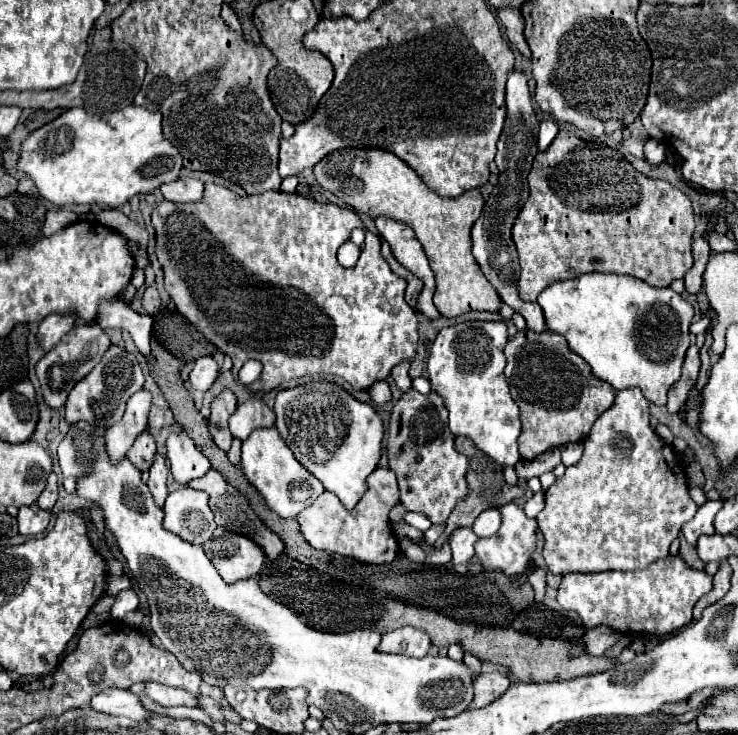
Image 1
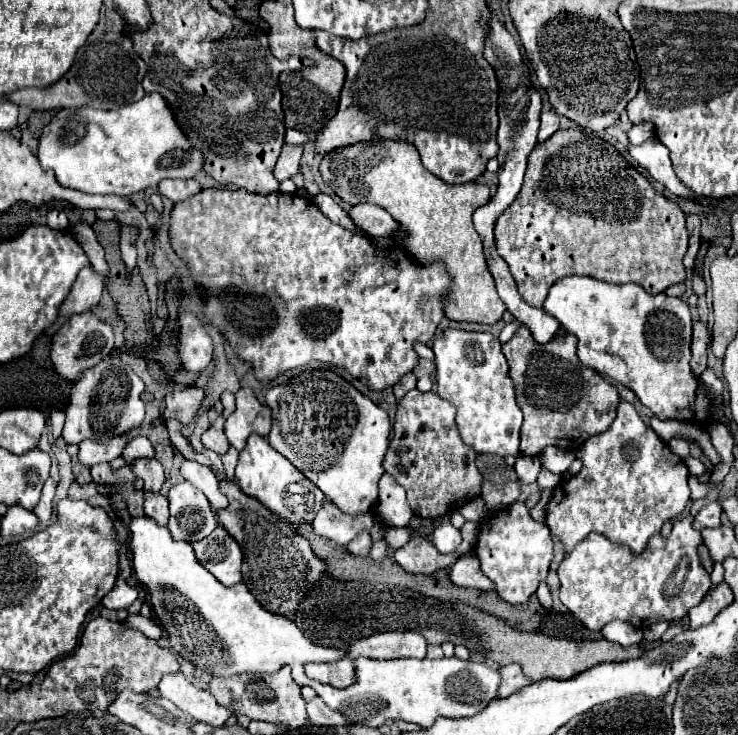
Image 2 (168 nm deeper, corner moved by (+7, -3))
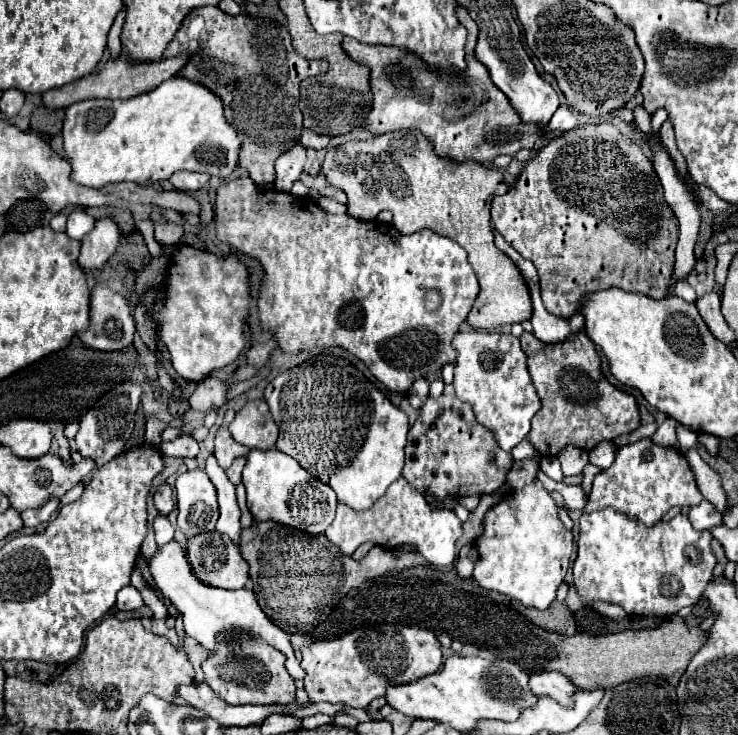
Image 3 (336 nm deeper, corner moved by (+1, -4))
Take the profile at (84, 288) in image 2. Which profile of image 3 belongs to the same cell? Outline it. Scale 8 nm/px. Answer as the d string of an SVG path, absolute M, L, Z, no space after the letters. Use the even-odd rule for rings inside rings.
M114 218L96 220L94 228L82 238L80 250L80 266L82 268L100 268L108 262L108 258L116 252L120 238L120 228Z

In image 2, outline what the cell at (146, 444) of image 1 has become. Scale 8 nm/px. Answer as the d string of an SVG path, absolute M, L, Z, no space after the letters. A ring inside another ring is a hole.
M138 457L132 461L130 469L136 479L144 481L144 491L160 491L162 483L164 483L164 469L158 459Z

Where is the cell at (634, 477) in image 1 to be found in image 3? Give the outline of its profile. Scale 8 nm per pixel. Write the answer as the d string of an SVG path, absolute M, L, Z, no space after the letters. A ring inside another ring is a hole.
M638 440L636 444L622 446L616 450L616 460L608 470L602 470L594 478L592 494L584 512L594 512L602 508L614 508L640 522L652 526L660 522L672 506L696 506L702 502L702 494L696 486L694 474L682 452L676 448L658 448L650 440Z

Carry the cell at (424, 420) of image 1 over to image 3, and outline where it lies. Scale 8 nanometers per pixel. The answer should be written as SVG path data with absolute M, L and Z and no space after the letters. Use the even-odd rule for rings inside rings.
M444 394L440 398L428 398L416 424L410 428L402 476L422 492L434 494L438 500L446 496L482 496L504 486L506 472L512 464L512 452L502 452L502 448L498 448L490 430L474 420L470 404Z

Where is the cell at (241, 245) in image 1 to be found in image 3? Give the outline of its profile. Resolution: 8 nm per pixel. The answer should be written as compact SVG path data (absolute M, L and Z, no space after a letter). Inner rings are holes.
M248 176L224 182L218 188L216 232L218 238L236 252L262 262L266 276L258 298L260 324L264 330L276 334L278 348L296 352L342 346L358 356L394 394L404 394L412 388L416 378L424 378L430 372L442 370L446 364L454 364L458 352L454 352L452 340L480 292L466 250L458 242L432 230L418 230L410 236L402 236L394 226L378 220L354 220L350 214L332 216L318 208L312 198L298 200L278 190L258 192ZM426 290L436 290L442 296L442 306L438 306L436 312L428 312L424 306Z

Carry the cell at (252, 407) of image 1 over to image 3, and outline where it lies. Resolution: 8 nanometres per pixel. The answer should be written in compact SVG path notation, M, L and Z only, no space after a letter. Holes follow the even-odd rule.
M250 400L236 414L236 420L230 424L230 434L236 442L248 448L270 450L278 438L278 426L270 414L266 400Z

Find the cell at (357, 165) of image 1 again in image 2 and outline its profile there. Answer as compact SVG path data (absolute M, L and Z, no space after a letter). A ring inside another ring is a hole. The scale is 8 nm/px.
M368 141L368 143L358 143L350 147L342 147L338 151L330 151L324 155L320 163L320 175L328 187L346 203L350 205L360 205L360 203L374 203L382 209L386 209L396 221L404 223L406 231L410 233L406 241L406 251L408 255L416 257L420 263L444 263L450 279L452 279L452 289L444 295L444 315L454 321L474 321L474 323L496 323L502 313L506 311L504 303L500 301L494 279L488 273L484 253L482 253L482 241L478 233L474 231L472 225L472 213L488 203L490 199L490 189L482 183L466 183L466 185L446 185L432 173L428 173L418 157L418 151L410 143L400 143L400 141Z

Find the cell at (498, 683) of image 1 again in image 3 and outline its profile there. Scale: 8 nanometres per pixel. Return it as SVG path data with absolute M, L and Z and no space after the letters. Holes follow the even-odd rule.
M540 672L530 676L530 688L538 696L552 696L560 704L574 704L572 694L580 690L568 676L560 672Z

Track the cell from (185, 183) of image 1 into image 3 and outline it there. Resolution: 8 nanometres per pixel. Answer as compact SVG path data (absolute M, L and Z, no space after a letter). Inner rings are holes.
M186 170L176 172L174 176L170 176L170 182L172 182L174 188L180 190L180 192L200 190L208 180L210 180L210 176L206 176L206 174L200 174L200 172L194 174L194 172L186 172Z

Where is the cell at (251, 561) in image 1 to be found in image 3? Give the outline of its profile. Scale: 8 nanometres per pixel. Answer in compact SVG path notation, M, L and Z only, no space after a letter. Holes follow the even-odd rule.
M204 532L204 534L192 536L188 540L186 558L190 560L190 570L204 584L210 584L210 586L216 586L216 588L226 588L226 590L238 590L238 588L244 588L246 582L248 582L248 564L242 558L238 546L226 534Z

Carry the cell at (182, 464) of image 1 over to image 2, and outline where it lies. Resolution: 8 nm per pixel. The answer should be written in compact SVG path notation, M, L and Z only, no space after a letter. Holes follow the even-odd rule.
M184 459L182 467L180 467L180 475L208 497L214 511L228 505L226 497L218 491L218 479L210 467L206 467L198 461L192 461L192 459Z

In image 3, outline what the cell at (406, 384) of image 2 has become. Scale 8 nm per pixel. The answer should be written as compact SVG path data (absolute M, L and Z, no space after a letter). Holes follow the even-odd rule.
M424 378L416 380L406 396L408 396L412 408L420 408L426 402L426 398L428 398L428 382Z

